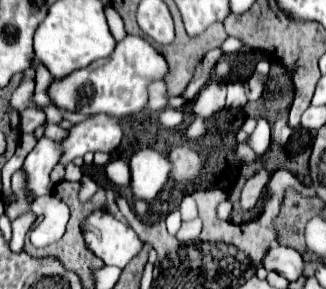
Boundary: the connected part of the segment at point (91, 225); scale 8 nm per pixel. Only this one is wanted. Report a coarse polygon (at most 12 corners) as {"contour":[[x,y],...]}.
{"contour":[[110,212],[84,222],[88,248],[124,268],[144,246]]}

